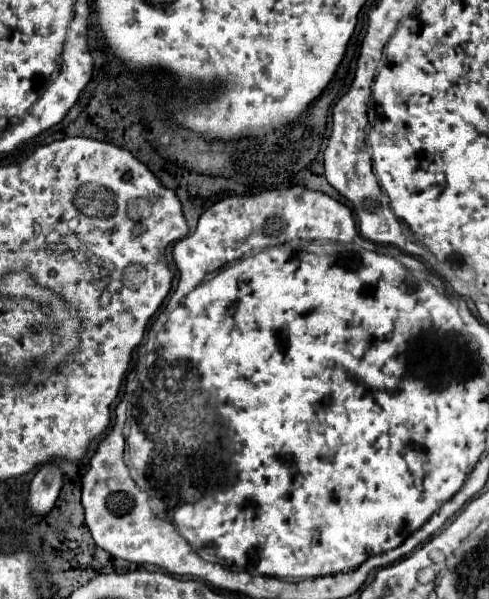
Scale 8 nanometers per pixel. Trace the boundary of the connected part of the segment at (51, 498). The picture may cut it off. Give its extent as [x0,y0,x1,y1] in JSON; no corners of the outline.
[28,463,62,515]

